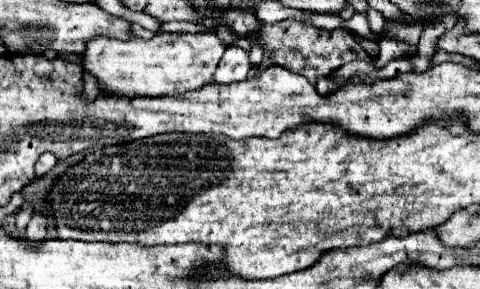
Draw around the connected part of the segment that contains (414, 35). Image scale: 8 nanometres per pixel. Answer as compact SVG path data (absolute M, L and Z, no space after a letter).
M389 20L385 24L385 36L391 38L391 40L397 40L397 42L407 42L411 46L417 46L417 40L421 36L421 28L423 28L421 22L415 22L415 24L393 24L393 20Z

